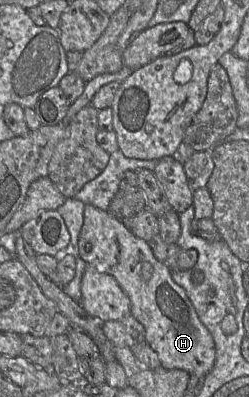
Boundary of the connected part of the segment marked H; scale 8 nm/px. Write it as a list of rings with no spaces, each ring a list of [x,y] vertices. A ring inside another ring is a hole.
[[[85,204],[83,225],[77,244],[77,257],[82,258],[87,264],[96,267],[98,270],[103,271],[104,273],[107,273],[116,279],[116,281],[121,286],[121,288],[130,300],[130,315],[133,316],[144,327],[145,342],[147,342],[150,347],[157,353],[161,366],[163,368],[181,369],[188,372],[190,375],[196,376],[205,376],[211,371],[214,366],[216,357],[215,343],[212,335],[199,319],[196,310],[190,299],[188,298],[185,290],[173,280],[172,271],[155,258],[152,249],[145,240],[135,236],[126,225],[124,225],[121,221],[112,216],[108,211],[98,209],[90,204]]]

